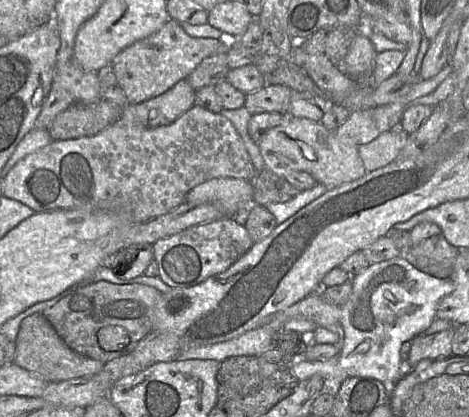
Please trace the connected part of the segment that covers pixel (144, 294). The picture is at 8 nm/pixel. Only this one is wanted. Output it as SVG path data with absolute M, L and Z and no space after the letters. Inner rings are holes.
M98 281L74 289L42 314L50 322L65 344L77 353L101 361L104 364L134 350L138 342L152 333L153 310L162 293L145 284L115 284ZM108 325L125 328L130 336L129 344L118 351L103 349L98 341L98 332Z

